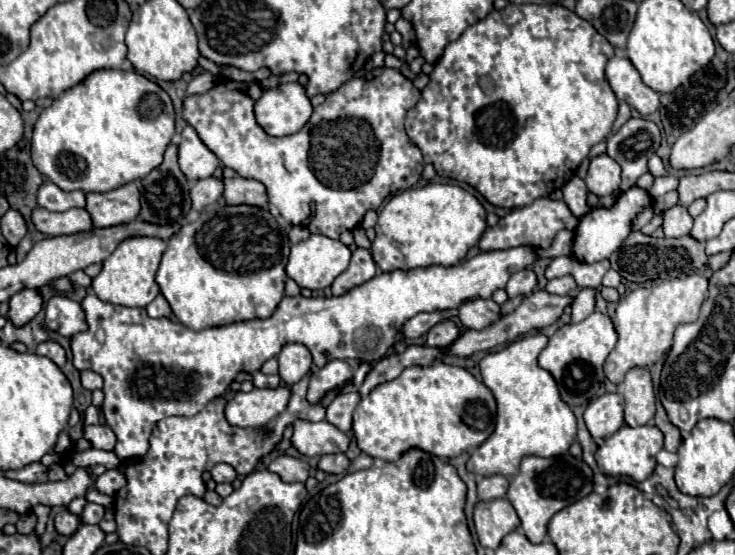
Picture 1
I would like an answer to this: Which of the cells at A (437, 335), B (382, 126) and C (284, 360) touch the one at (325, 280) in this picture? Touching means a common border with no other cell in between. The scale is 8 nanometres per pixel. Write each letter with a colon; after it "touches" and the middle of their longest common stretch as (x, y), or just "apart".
A: apart
B: touches (325, 236)
C: apart

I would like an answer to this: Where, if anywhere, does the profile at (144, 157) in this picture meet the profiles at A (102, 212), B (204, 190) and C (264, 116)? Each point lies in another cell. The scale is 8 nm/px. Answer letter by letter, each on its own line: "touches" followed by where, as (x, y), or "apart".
A: touches (111, 189)
B: apart
C: apart

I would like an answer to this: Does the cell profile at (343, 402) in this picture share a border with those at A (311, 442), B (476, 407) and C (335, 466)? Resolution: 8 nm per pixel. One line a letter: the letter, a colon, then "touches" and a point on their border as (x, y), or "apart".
A: touches (336, 426)
B: touches (353, 413)
C: apart

